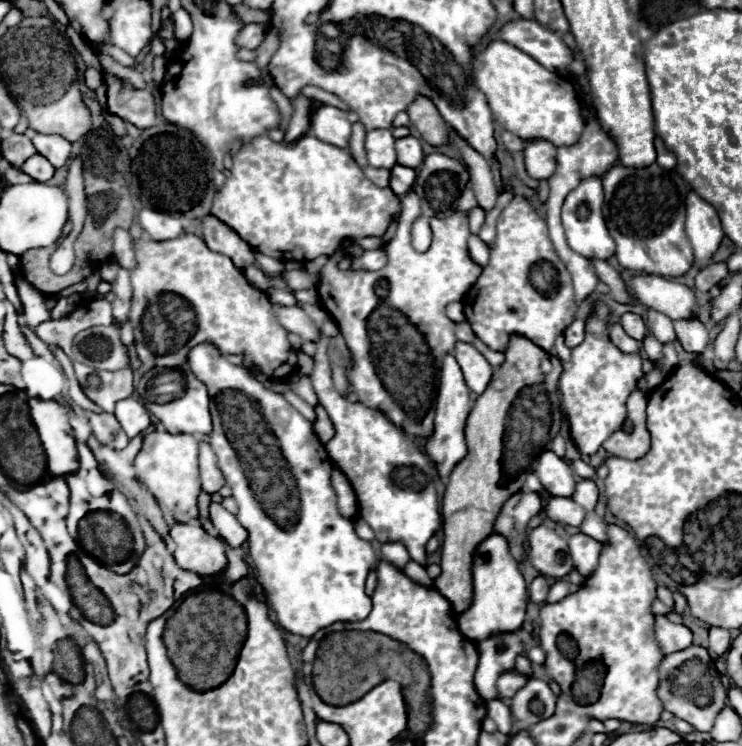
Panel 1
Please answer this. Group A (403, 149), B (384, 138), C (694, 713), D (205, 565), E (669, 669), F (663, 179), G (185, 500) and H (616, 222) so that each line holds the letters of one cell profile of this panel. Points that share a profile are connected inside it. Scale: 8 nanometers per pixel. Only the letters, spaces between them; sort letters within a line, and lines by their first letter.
A
B
C E
D
F H
G

